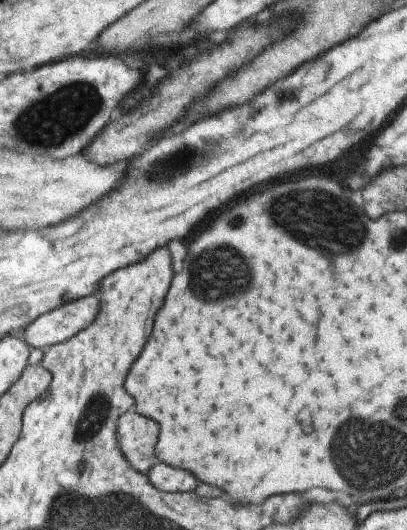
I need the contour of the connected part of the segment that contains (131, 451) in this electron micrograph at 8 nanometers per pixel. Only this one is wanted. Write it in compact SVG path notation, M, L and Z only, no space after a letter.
M131 409L131 413L125 413L119 419L121 447L127 451L127 457L135 465L135 469L139 469L145 475L149 475L157 465L155 463L157 437L159 437L157 421L139 415L135 409Z

